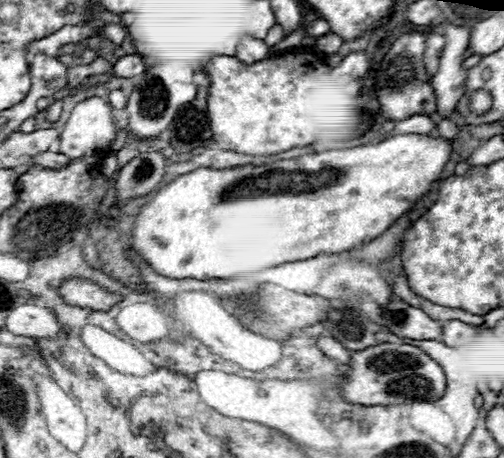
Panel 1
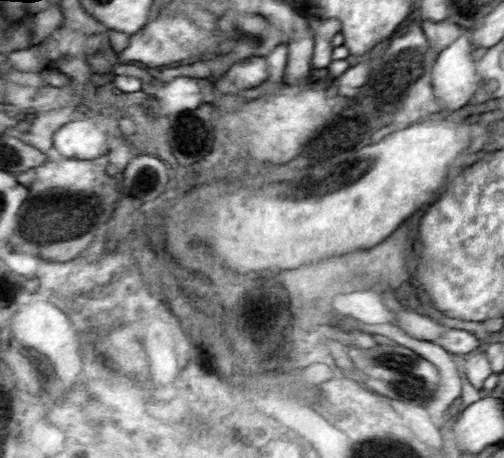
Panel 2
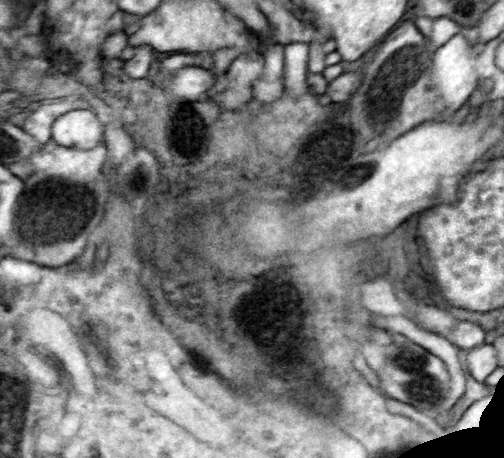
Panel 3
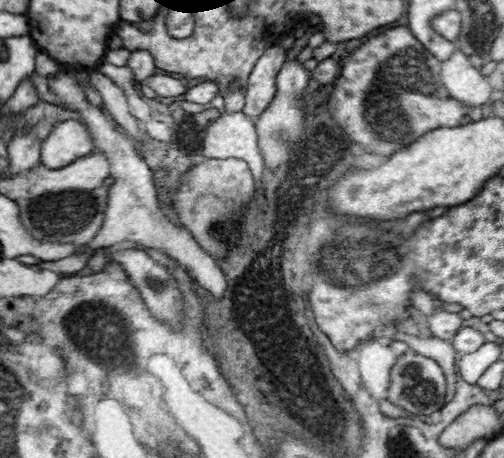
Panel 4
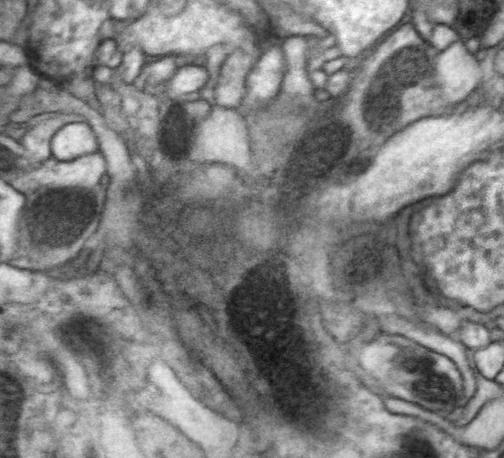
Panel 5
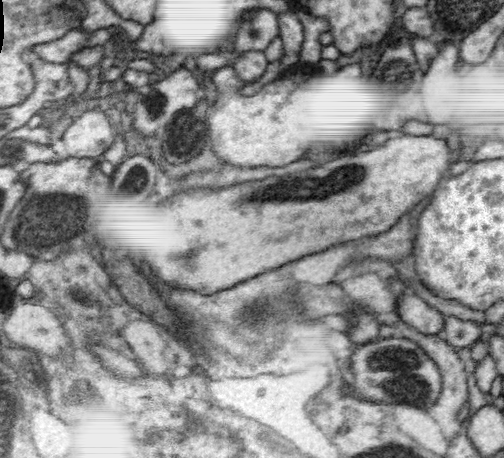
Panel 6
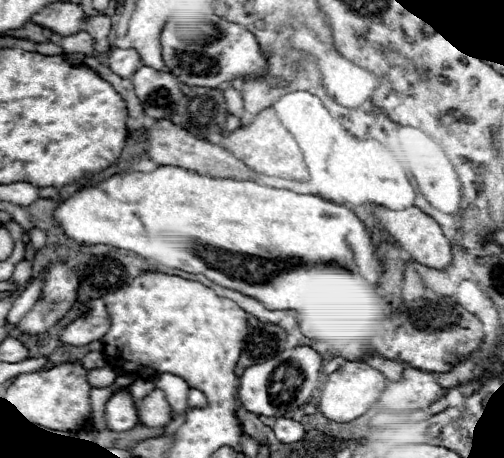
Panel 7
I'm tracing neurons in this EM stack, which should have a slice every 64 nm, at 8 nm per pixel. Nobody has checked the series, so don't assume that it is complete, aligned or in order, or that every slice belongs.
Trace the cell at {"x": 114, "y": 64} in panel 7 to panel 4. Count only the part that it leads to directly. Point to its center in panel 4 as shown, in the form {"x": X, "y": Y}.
{"x": 469, "y": 341}

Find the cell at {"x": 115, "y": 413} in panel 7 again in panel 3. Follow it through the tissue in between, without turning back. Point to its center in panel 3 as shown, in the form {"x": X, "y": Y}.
{"x": 296, "y": 56}

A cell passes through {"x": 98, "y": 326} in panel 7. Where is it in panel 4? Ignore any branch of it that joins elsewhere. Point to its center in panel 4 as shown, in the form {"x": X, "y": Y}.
{"x": 327, "y": 71}

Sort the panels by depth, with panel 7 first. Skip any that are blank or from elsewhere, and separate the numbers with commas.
7, 1, 6, 2, 3, 5, 4

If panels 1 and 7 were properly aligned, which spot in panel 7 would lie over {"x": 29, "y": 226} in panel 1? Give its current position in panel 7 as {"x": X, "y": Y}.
{"x": 444, "y": 325}

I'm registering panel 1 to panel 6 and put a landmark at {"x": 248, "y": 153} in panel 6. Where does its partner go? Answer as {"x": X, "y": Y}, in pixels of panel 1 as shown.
{"x": 247, "y": 142}

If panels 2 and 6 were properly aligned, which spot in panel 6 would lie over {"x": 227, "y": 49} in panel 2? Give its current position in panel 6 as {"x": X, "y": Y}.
{"x": 227, "y": 43}

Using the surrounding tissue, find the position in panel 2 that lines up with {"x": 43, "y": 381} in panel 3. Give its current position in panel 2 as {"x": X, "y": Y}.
{"x": 31, "y": 389}

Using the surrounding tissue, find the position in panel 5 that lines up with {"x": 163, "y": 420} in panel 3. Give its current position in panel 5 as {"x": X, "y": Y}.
{"x": 158, "y": 420}

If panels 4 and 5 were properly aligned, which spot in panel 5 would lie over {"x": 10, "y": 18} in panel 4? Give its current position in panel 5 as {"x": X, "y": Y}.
{"x": 7, "y": 47}

